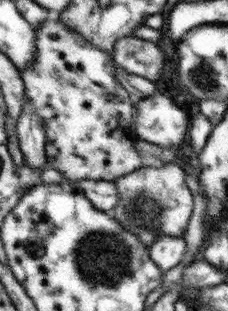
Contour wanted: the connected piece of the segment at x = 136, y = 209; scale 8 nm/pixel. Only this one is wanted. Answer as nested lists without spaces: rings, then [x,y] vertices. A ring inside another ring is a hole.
[[[180,163],[148,166],[128,173],[114,181],[119,193],[119,204],[110,211],[124,228],[137,234],[145,246],[162,235],[184,235],[192,213],[192,191],[186,184],[186,174]]]

